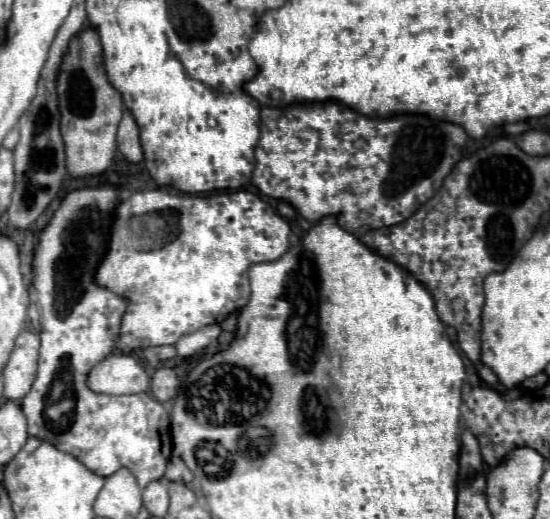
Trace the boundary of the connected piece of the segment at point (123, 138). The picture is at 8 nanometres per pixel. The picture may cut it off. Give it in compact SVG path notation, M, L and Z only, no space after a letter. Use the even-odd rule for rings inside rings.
M127 109L123 111L123 119L119 123L117 145L119 145L119 151L123 153L123 157L127 161L131 161L131 163L143 161L143 147L141 147L141 139L139 139L139 125L137 125L135 117Z

